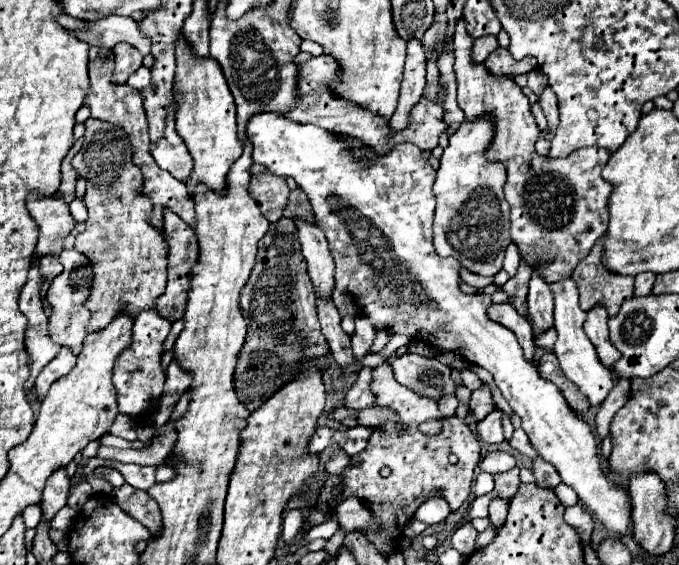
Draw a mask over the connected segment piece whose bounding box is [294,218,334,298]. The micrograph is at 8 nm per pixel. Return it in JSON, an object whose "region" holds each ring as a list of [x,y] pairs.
{"region":[[[294,218],[302,254],[308,262],[308,274],[312,278],[314,290],[318,298],[330,298],[334,290],[334,260],[330,256],[330,248],[326,242],[324,232],[318,228],[318,224]]]}

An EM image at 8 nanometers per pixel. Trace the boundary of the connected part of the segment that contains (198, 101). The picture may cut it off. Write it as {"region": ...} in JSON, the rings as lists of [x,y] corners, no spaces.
{"region":[[[180,36],[178,48],[176,48],[176,78],[174,78],[174,96],[180,96],[180,112],[176,114],[176,132],[184,140],[188,152],[194,158],[194,168],[184,182],[188,188],[188,196],[194,198],[196,186],[206,184],[210,190],[224,194],[226,176],[230,172],[230,166],[236,162],[236,158],[242,156],[242,144],[238,142],[236,134],[236,106],[230,88],[224,80],[224,74],[220,72],[220,66],[208,58],[208,60],[196,60],[192,52],[188,52],[184,44],[184,36]]]}

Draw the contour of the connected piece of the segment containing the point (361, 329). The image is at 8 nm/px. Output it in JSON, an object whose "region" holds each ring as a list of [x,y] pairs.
{"region":[[[356,314],[354,318],[356,318],[356,334],[352,338],[352,350],[354,350],[356,360],[362,360],[368,354],[370,344],[374,342],[376,328],[364,314]]]}

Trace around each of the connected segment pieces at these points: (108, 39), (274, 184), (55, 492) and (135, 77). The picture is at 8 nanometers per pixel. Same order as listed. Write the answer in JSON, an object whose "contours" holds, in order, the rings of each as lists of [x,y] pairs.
{"contours":[[[[106,16],[104,20],[98,20],[90,24],[86,30],[74,30],[70,32],[78,40],[88,42],[90,46],[100,46],[112,50],[116,44],[126,42],[140,50],[140,54],[150,54],[150,40],[142,36],[138,30],[138,24],[132,18],[120,18],[120,16]]],[[[270,172],[256,174],[250,180],[248,192],[258,202],[260,212],[268,222],[278,222],[282,218],[290,194],[290,188],[286,186],[284,178],[272,176]]],[[[66,470],[54,472],[52,480],[48,480],[48,484],[44,488],[44,498],[42,498],[42,512],[44,512],[42,518],[46,522],[52,522],[52,518],[58,514],[58,510],[66,506],[68,488],[70,488],[70,480],[66,476]]],[[[146,66],[138,68],[138,70],[128,78],[128,86],[136,88],[136,90],[144,90],[148,84],[150,84],[150,68],[146,68]]]]}

